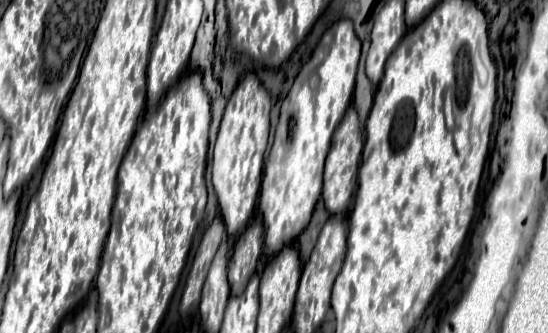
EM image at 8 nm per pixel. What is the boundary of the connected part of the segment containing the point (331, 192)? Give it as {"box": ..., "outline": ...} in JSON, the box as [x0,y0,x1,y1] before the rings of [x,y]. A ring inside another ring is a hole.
{"box":[322,106,364,214],"outline":[[[354,106],[348,108],[344,120],[340,122],[340,126],[336,128],[334,136],[332,136],[332,146],[326,158],[326,168],[324,168],[324,190],[322,190],[322,198],[326,204],[326,210],[330,214],[346,214],[356,190],[356,176],[358,176],[358,166],[360,166],[362,151],[364,148],[364,140],[360,124],[358,124],[358,114],[354,110]]]}

